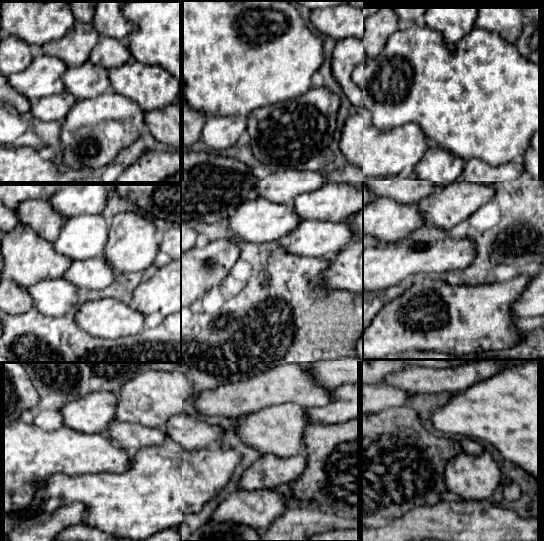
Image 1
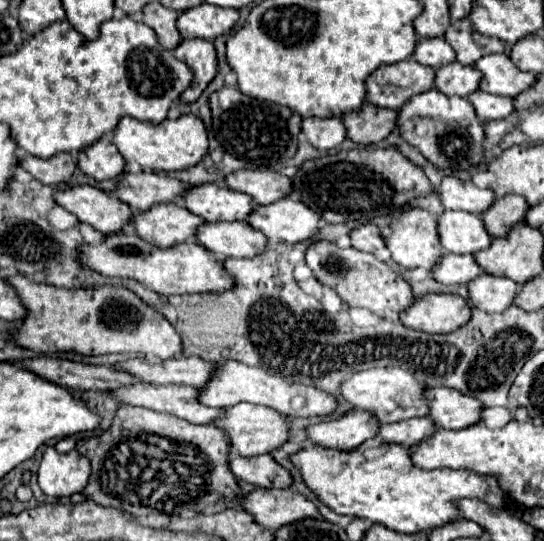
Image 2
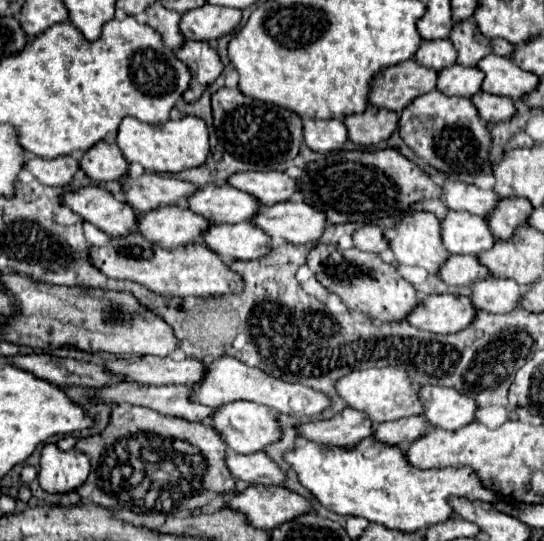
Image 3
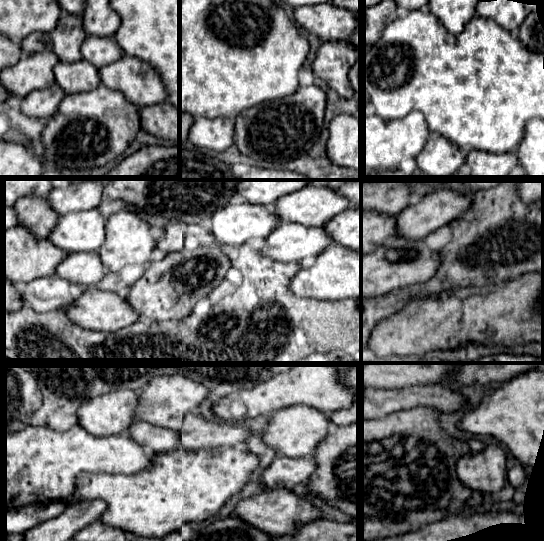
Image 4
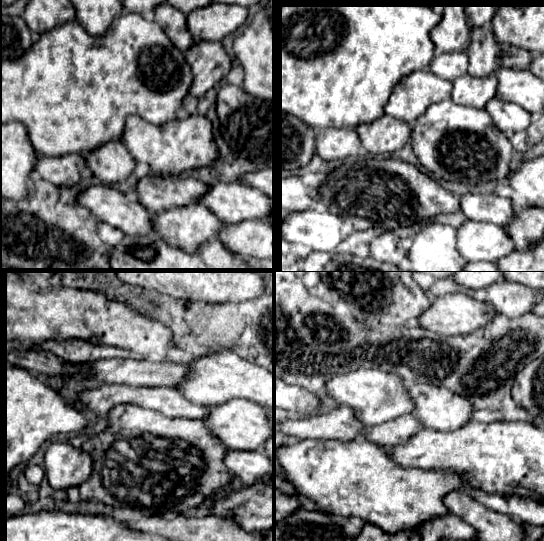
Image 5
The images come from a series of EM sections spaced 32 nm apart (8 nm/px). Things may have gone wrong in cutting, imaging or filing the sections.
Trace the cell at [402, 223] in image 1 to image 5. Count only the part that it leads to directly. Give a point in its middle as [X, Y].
[188, 228]

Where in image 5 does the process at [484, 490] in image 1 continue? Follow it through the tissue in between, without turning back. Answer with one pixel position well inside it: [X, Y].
[66, 466]

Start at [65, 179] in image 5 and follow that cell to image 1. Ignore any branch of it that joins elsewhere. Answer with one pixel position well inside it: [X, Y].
[481, 177]

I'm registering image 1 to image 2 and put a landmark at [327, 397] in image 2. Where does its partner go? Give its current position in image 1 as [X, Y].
[210, 395]

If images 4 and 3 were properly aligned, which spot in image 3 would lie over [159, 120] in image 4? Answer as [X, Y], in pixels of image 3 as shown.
[379, 126]

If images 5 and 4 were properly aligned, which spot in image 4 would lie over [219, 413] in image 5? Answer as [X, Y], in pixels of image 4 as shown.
[324, 417]

